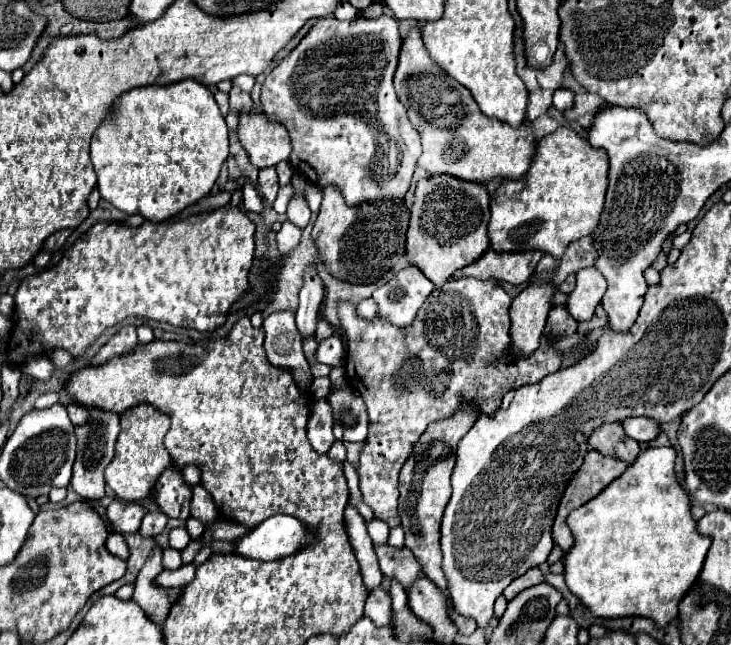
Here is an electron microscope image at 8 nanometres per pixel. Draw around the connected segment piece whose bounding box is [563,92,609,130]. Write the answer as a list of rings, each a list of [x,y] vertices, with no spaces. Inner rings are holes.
[[[583,92],[583,94],[575,96],[575,106],[571,110],[563,112],[563,116],[567,122],[579,122],[585,130],[589,130],[597,112],[603,110],[605,106],[609,106],[609,104],[601,96]]]

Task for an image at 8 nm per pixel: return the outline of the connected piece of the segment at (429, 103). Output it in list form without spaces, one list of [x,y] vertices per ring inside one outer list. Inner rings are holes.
[[[417,26],[401,40],[401,54],[393,82],[401,104],[407,108],[411,124],[421,134],[423,154],[419,166],[431,176],[449,174],[485,184],[493,178],[519,180],[527,174],[537,144],[531,126],[521,124],[519,128],[513,128],[497,118],[485,118],[471,92],[431,60]]]

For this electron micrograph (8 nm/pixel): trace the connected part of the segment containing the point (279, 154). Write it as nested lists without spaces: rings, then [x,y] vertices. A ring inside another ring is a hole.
[[[261,108],[239,114],[239,140],[257,168],[277,166],[289,158],[291,144],[281,122],[271,120]]]

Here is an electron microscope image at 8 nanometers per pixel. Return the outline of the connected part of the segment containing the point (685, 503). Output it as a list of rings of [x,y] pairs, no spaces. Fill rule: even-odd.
[[[671,446],[643,450],[625,474],[613,480],[613,484],[609,484],[599,496],[569,514],[567,524],[575,536],[575,548],[563,556],[565,582],[593,616],[641,616],[653,620],[657,628],[665,628],[677,618],[679,602],[699,578],[711,538],[697,532],[697,520],[691,514],[691,500],[675,476],[675,458],[677,452]]]

